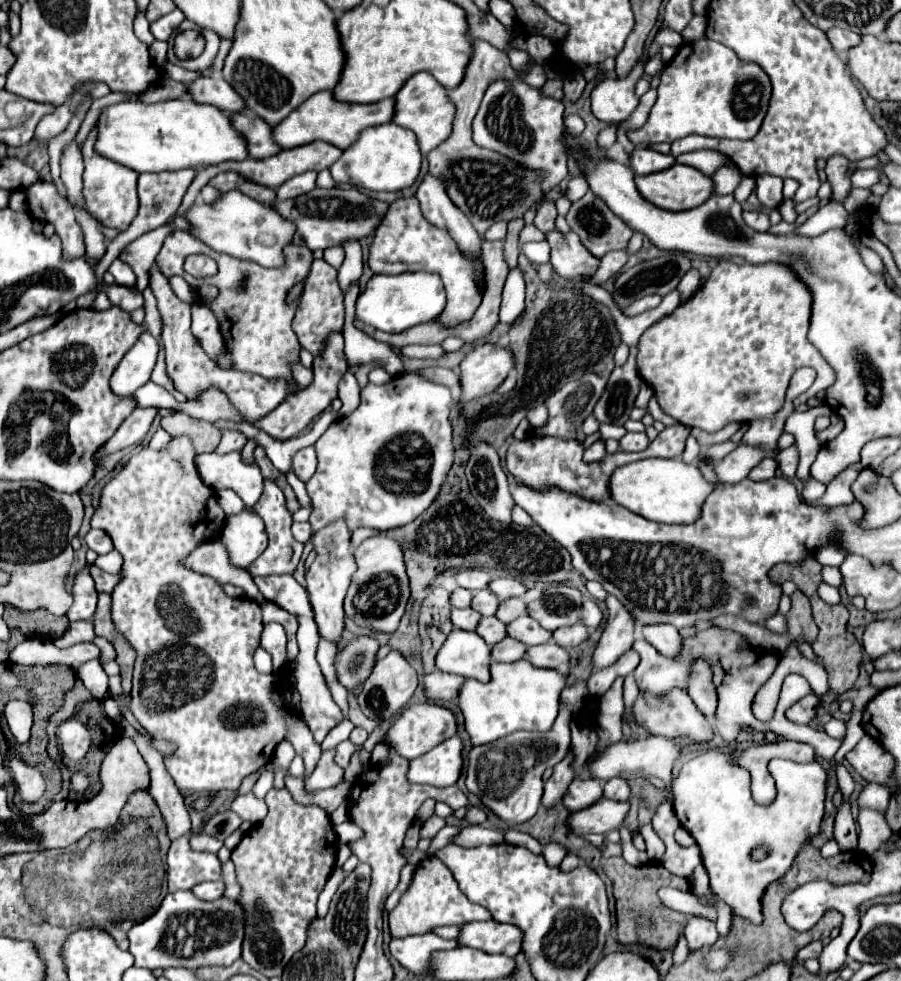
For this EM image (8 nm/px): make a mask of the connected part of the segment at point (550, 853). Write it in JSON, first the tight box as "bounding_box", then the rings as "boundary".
{"bounding_box":[543,842,565,866],"boundary":[[[549,842],[549,844],[545,844],[545,848],[543,848],[543,858],[547,860],[547,864],[549,866],[559,866],[561,864],[561,860],[565,858],[565,848],[561,846],[561,844],[557,844],[557,842]]]}

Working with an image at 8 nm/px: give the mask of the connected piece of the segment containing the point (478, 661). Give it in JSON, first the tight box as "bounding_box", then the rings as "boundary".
{"bounding_box":[437,630,491,682],"boundary":[[[453,630],[437,654],[437,668],[449,674],[487,682],[491,680],[489,660],[491,648],[477,632]]]}

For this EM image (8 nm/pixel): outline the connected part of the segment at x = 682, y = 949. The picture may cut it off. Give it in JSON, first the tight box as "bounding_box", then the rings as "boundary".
{"bounding_box":[673,936,688,965],"boundary":[[[681,936],[677,946],[673,949],[673,962],[676,965],[681,965],[685,960],[688,953],[687,940],[685,936]]]}

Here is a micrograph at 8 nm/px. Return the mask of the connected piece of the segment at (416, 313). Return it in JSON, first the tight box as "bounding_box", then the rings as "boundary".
{"bounding_box":[357,272,445,334],"boundary":[[[405,272],[405,274],[375,274],[365,292],[357,298],[357,320],[377,330],[399,334],[423,322],[433,322],[445,308],[445,288],[439,274]]]}

